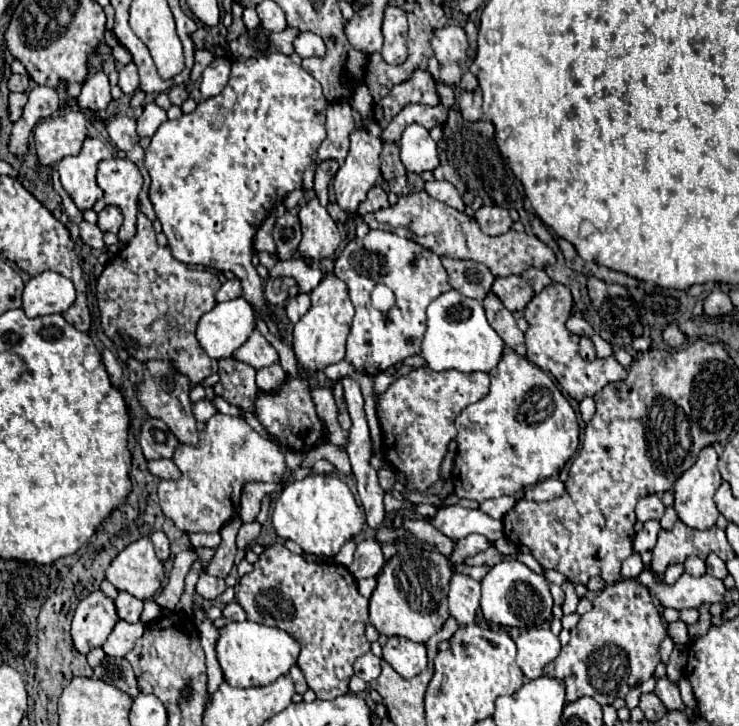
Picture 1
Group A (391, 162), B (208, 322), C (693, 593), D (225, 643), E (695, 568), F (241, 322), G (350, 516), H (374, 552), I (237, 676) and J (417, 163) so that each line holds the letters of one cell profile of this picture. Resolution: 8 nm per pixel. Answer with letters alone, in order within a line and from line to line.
A
B F
C
D I
E
G
H
J

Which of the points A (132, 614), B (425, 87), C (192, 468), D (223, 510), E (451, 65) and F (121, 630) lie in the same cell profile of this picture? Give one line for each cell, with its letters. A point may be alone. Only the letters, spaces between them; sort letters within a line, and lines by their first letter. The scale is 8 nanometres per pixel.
A
B
C D
E
F

